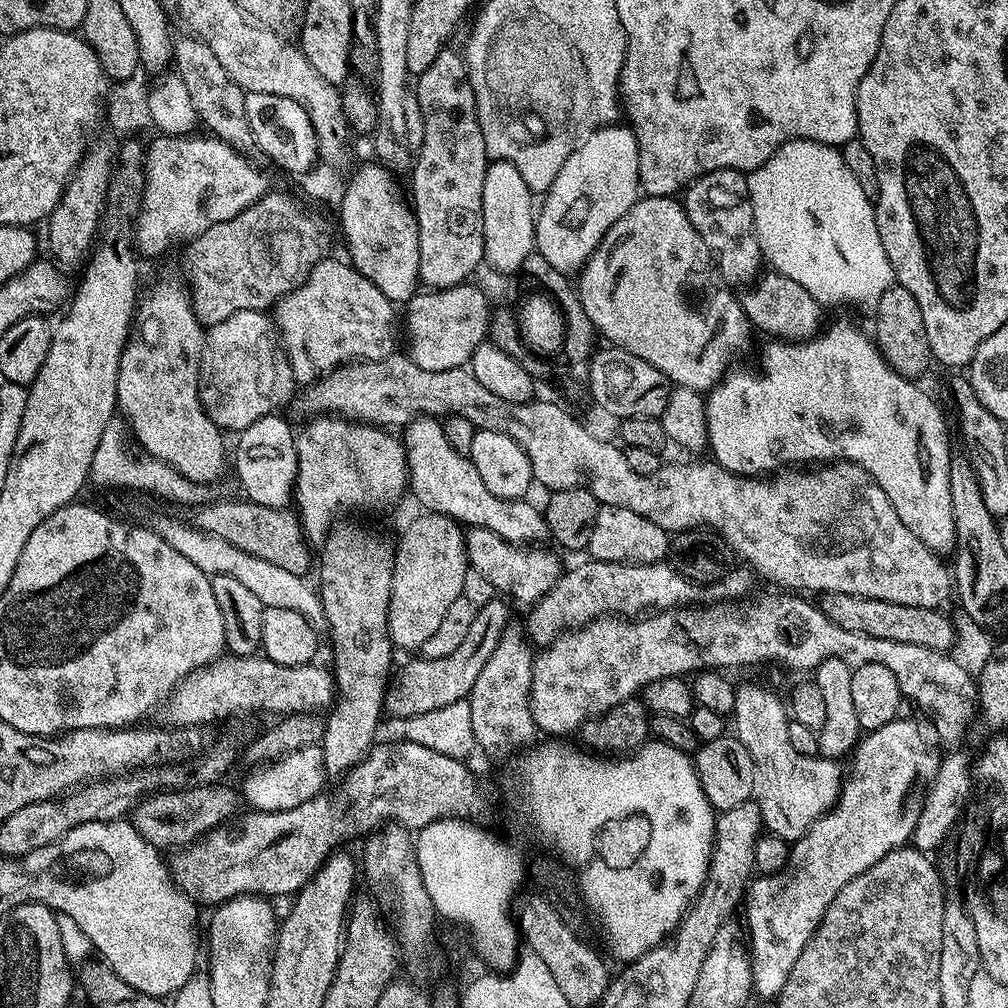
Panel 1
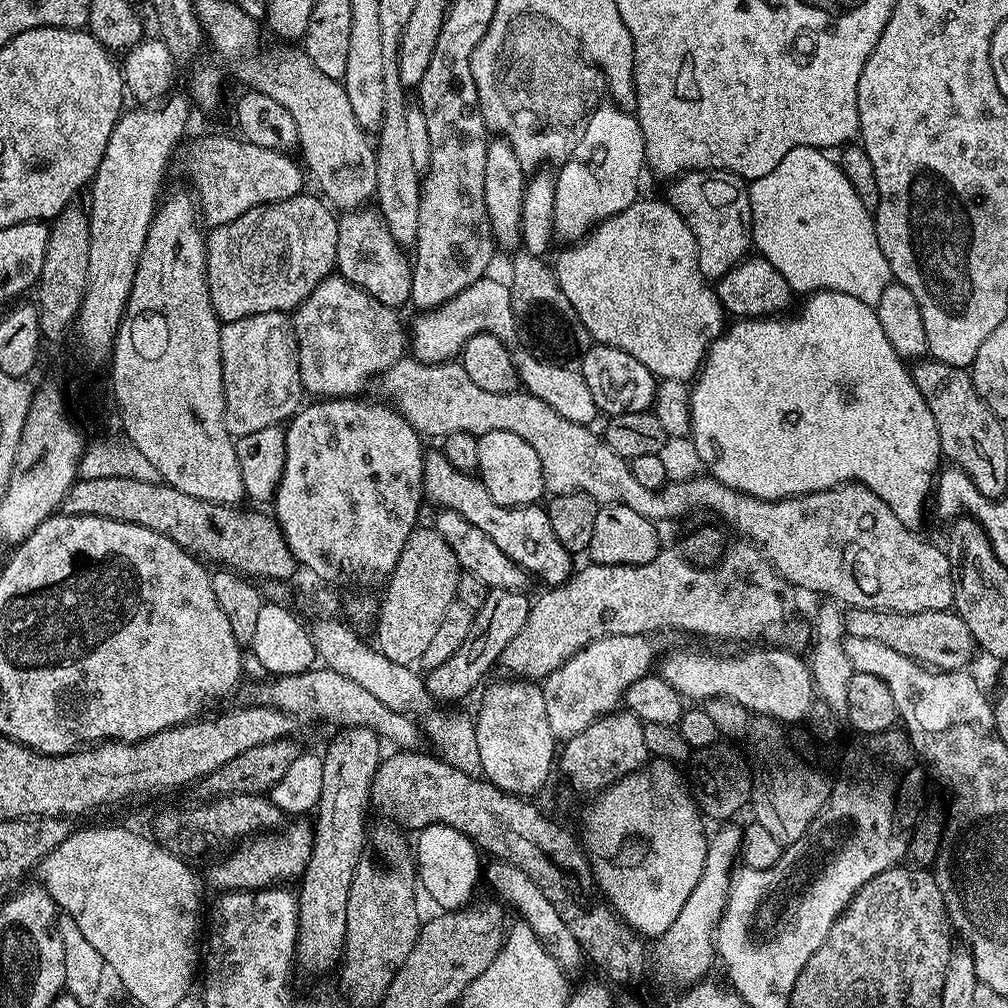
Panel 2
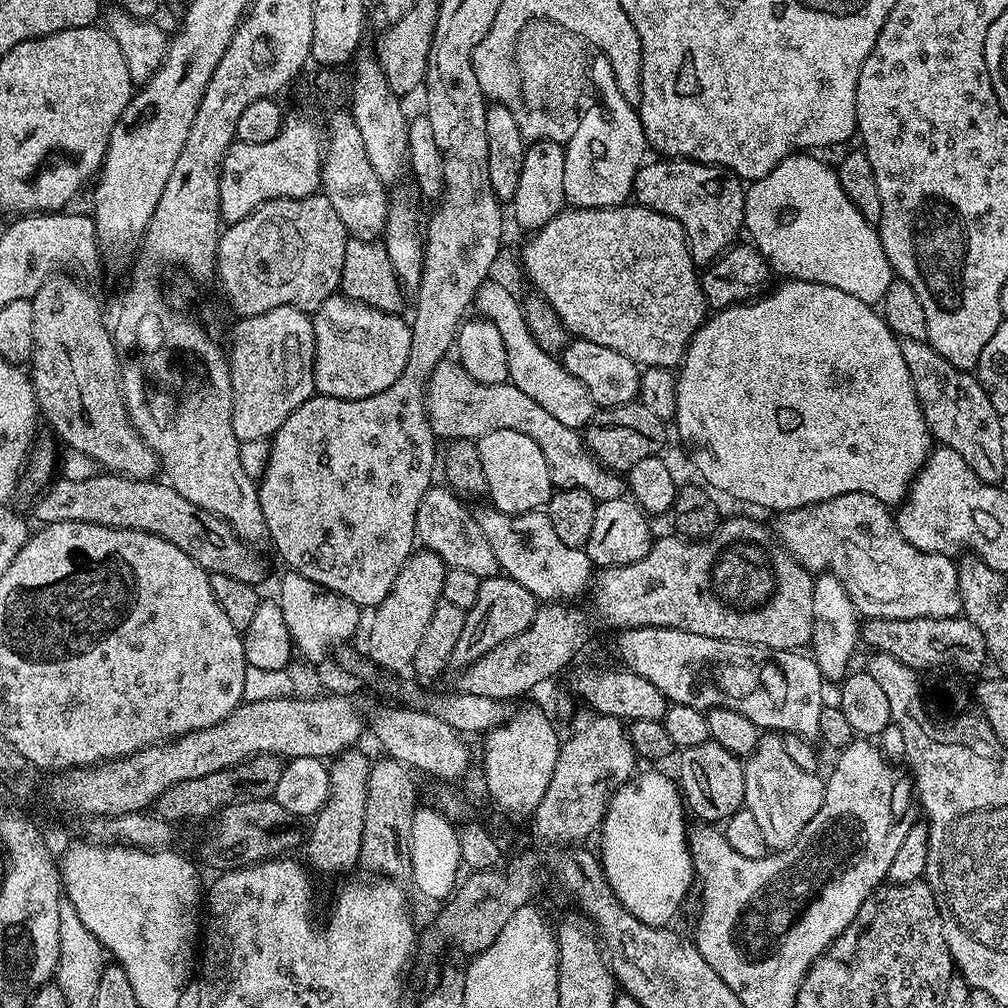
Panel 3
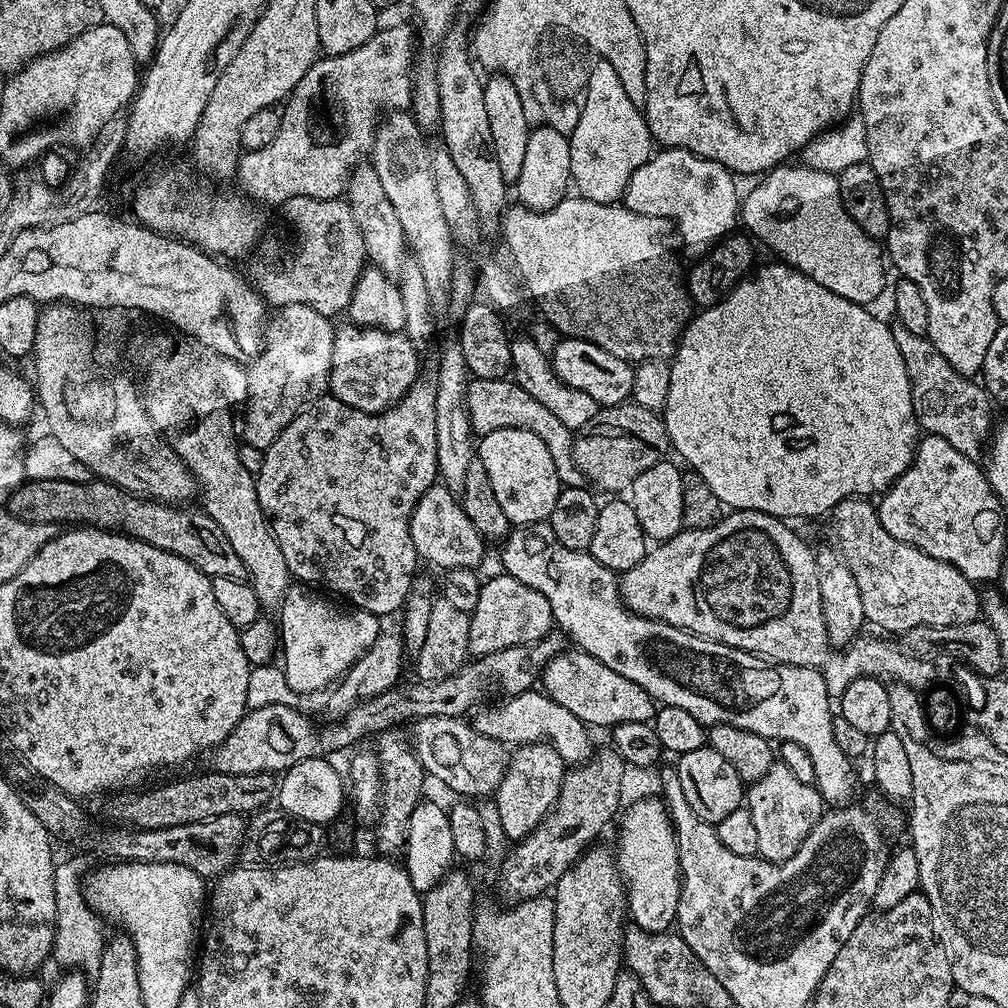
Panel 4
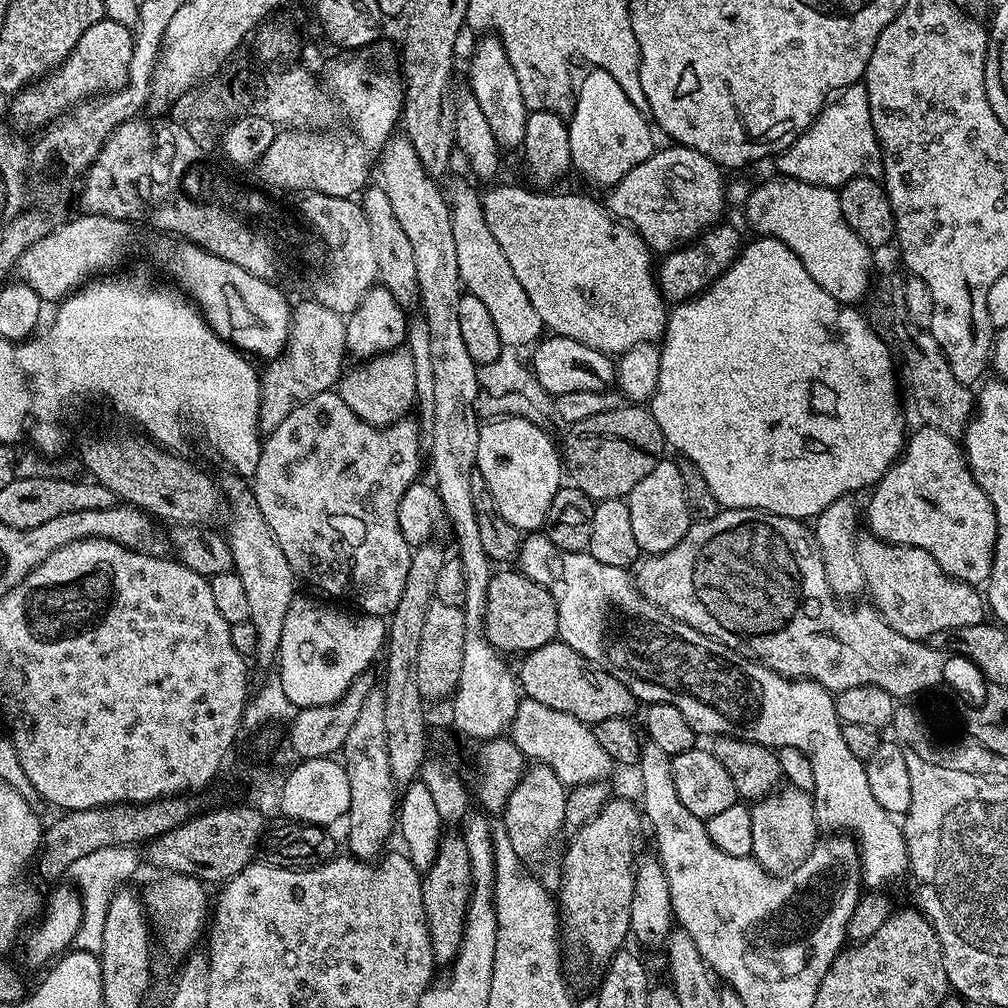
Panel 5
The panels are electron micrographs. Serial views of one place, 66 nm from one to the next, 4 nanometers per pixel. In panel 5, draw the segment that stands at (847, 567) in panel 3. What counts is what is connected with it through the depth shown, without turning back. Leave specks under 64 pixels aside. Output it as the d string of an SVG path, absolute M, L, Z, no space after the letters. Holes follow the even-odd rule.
M864 534L857 539L856 553L867 595L872 595L871 603L879 610L880 617L898 630L898 634L924 642L939 632L985 623L985 597L981 593L979 596L973 585L947 576L926 550L891 544L888 540Z

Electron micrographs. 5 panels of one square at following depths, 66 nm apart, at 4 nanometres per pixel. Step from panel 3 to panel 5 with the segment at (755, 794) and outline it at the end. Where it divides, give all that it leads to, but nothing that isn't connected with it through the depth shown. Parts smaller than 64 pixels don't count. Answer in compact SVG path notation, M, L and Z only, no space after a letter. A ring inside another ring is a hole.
M784 786L779 789L778 794L755 801L751 810L754 822L754 846L751 857L768 872L789 872L808 857L818 839L816 811L809 793Z

